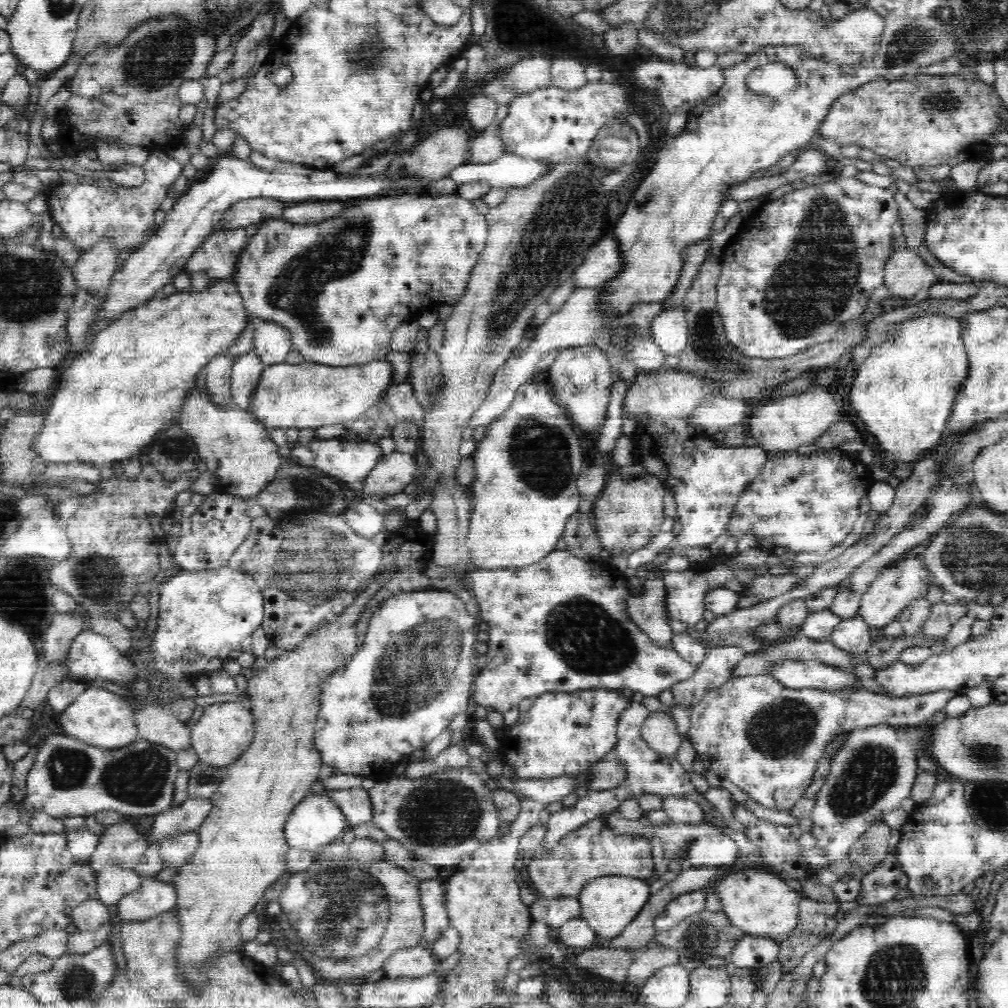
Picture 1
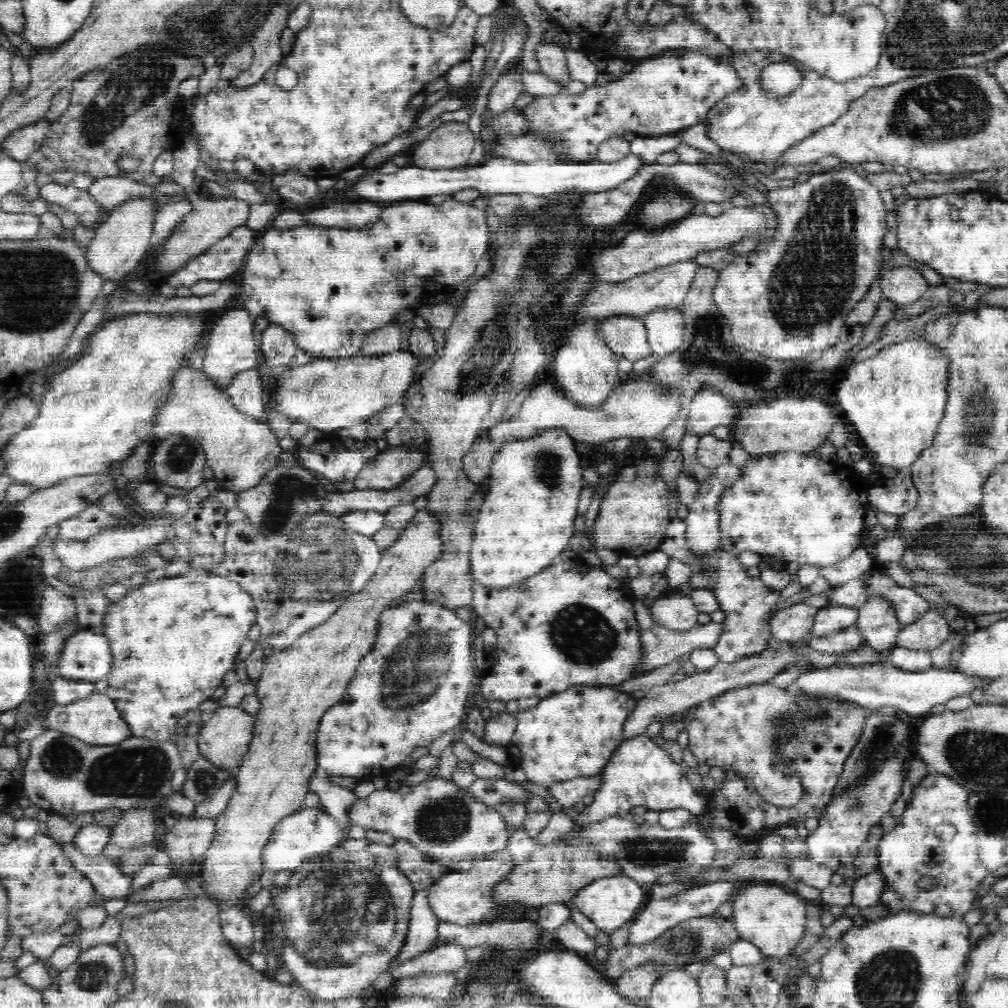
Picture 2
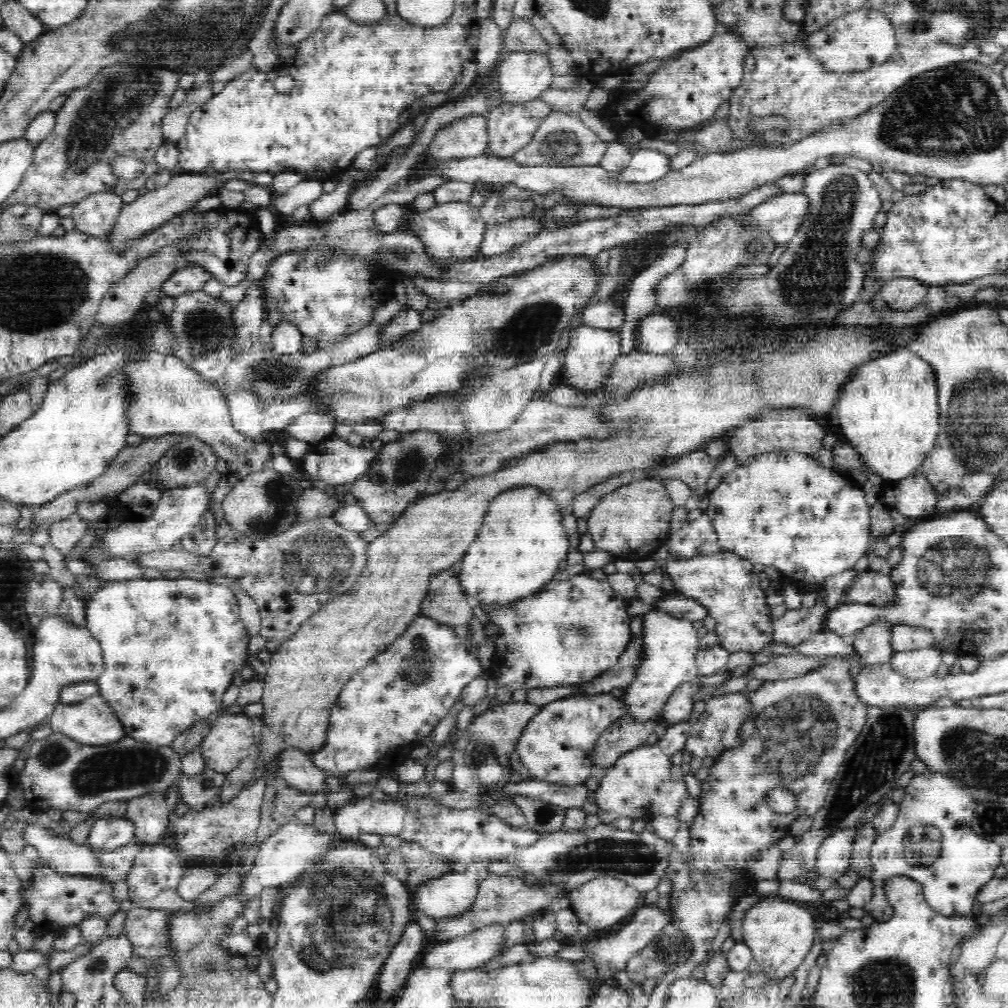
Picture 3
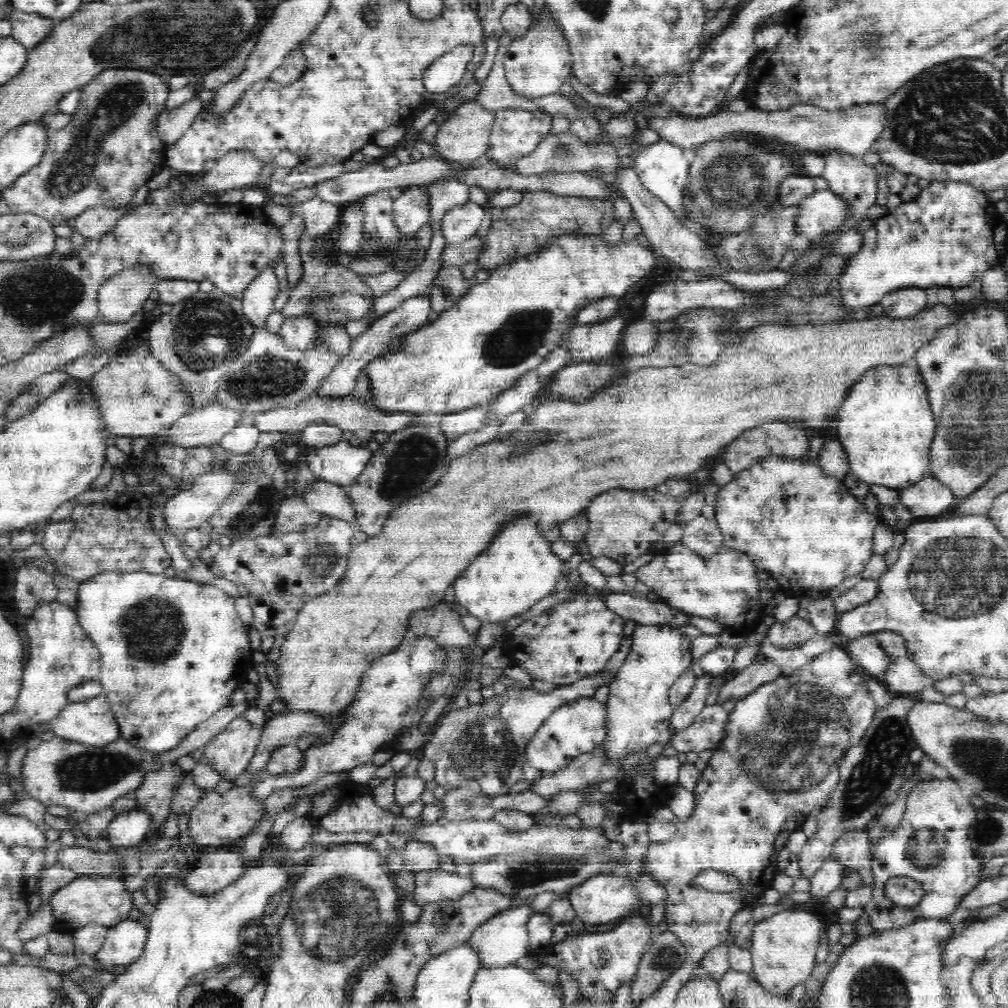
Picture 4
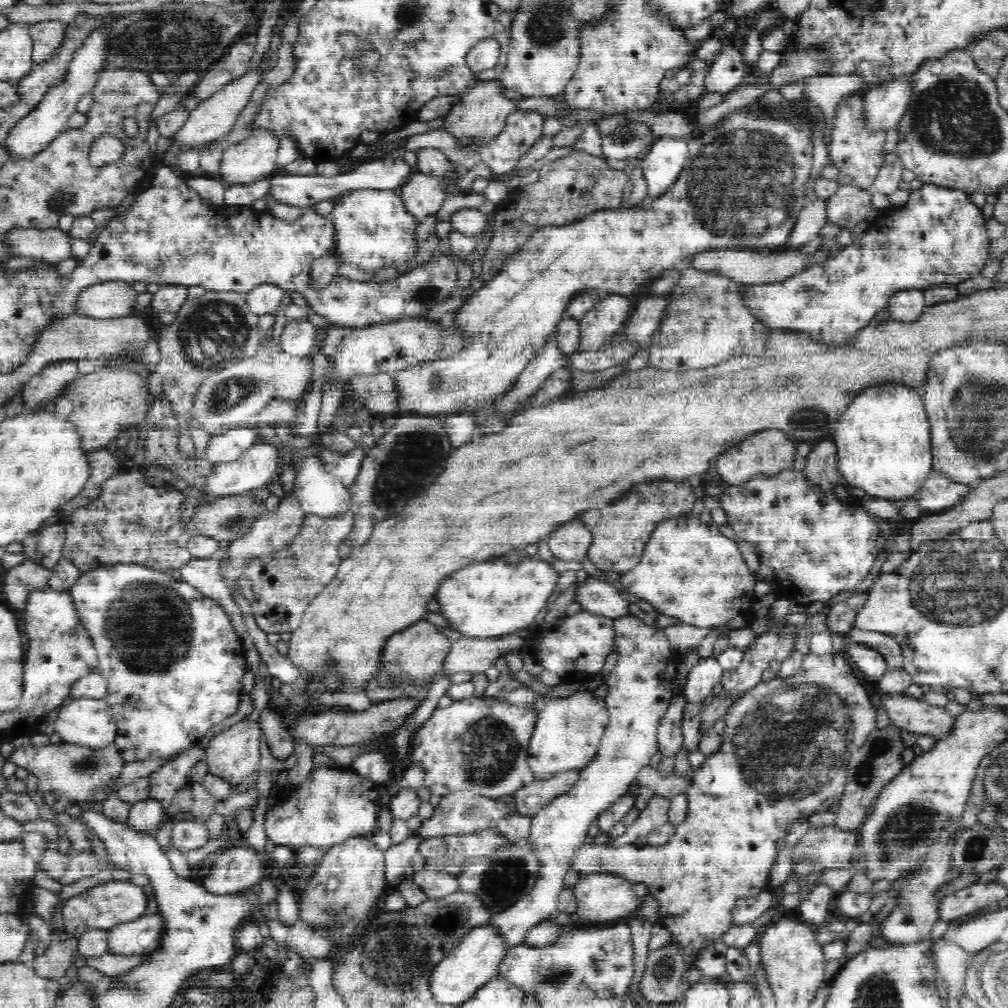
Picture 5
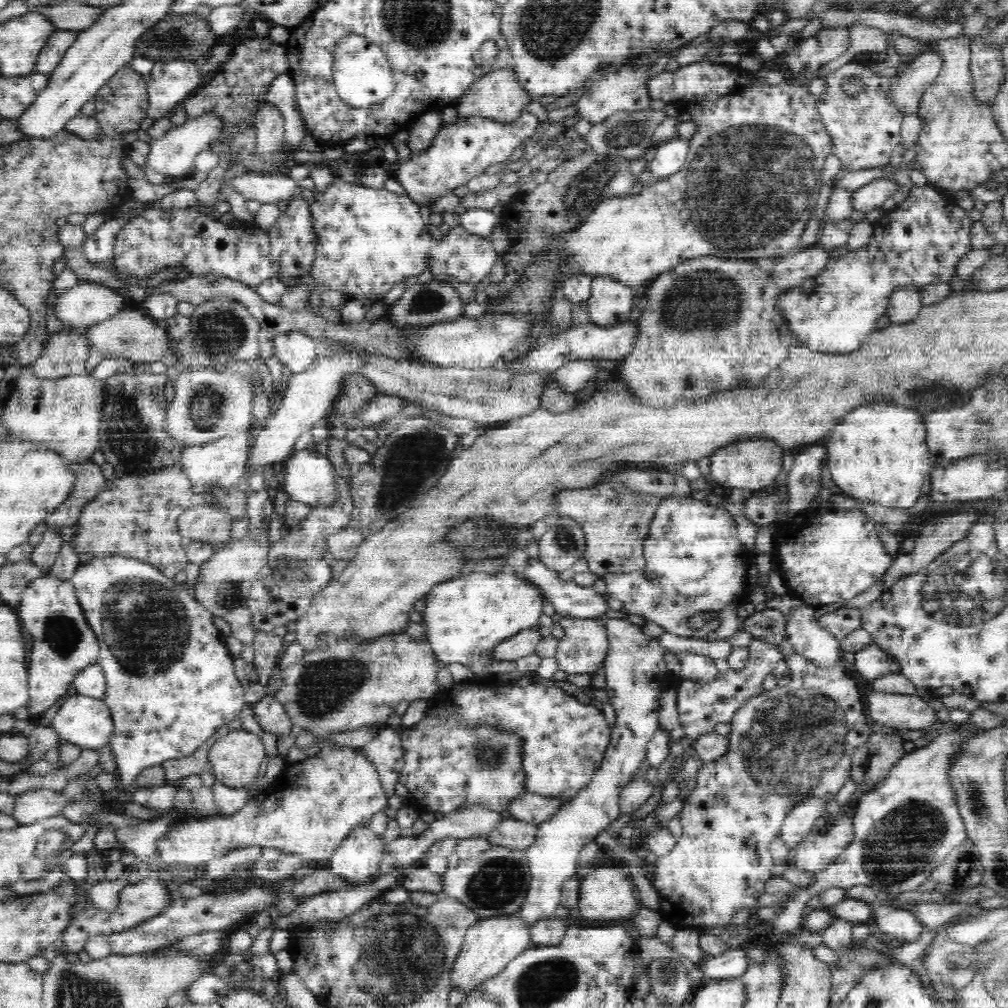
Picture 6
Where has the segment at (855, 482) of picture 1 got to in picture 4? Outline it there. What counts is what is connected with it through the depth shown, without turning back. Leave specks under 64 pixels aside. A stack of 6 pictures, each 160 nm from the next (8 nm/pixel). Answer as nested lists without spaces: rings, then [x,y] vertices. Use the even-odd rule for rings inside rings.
[[[762,455],[756,459],[755,464],[734,474],[733,480],[726,486],[720,488],[718,499],[714,506],[714,520],[724,537],[724,546],[737,550],[750,557],[758,570],[768,571],[769,575],[778,581],[779,588],[783,588],[787,594],[796,597],[814,598],[828,593],[830,589],[840,585],[846,578],[858,575],[865,570],[870,556],[873,552],[873,536],[876,527],[883,522],[876,515],[868,513],[862,501],[858,500],[854,494],[850,494],[845,486],[844,480],[835,478],[833,475],[826,475],[826,471],[818,464],[812,464],[804,458],[790,457],[784,455]]]

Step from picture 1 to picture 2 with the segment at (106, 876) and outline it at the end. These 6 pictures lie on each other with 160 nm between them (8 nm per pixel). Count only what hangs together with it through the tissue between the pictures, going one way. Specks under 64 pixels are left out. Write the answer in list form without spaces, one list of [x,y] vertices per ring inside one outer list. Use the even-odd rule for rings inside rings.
[[[62,844],[65,853],[73,859],[73,865],[81,870],[91,881],[95,888],[95,893],[107,900],[126,897],[132,892],[133,875],[126,874],[120,870],[116,862],[102,856],[84,856],[72,844]]]

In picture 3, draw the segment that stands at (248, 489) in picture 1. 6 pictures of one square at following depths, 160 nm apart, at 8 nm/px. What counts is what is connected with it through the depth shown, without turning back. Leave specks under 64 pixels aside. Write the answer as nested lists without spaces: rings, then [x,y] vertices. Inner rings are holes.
[[[154,349],[148,361],[134,365],[130,373],[133,379],[132,414],[133,433],[147,439],[186,436],[204,442],[214,457],[224,460],[228,472],[238,478],[250,477],[270,467],[273,441],[267,432],[246,435],[234,426],[227,397],[204,378],[199,370],[190,368],[182,359],[172,355],[161,355]]]

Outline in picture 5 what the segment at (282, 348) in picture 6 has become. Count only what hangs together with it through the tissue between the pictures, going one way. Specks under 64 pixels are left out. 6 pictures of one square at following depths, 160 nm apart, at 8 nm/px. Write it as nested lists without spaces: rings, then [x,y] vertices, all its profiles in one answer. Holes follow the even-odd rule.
[[[300,317],[287,322],[280,336],[282,348],[292,355],[312,354],[320,323],[314,317]]]

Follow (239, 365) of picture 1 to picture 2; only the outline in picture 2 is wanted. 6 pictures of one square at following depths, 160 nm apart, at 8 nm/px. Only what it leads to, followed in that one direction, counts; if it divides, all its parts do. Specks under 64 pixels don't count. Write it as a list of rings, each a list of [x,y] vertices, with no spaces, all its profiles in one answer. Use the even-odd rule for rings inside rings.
[[[252,366],[238,371],[225,393],[244,414],[265,419],[266,389],[260,379],[258,367]]]

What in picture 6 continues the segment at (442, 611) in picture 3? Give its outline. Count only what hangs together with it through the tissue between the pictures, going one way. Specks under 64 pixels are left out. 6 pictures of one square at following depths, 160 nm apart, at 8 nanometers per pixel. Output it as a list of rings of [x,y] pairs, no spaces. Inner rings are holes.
[[[406,631],[377,638],[365,648],[352,649],[346,641],[332,643],[327,647],[314,649],[305,653],[299,663],[286,667],[278,686],[271,690],[272,697],[281,702],[294,727],[304,727],[316,734],[354,730],[383,723],[394,713],[393,707],[403,700],[413,701],[417,698],[430,699],[436,695],[436,674],[442,669],[433,645],[425,640],[416,640],[406,635]]]

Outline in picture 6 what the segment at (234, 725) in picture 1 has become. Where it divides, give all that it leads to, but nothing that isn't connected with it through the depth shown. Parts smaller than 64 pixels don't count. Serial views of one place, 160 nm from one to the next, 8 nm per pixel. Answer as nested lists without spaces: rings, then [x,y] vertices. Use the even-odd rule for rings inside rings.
[[[240,728],[218,738],[207,757],[217,781],[238,788],[250,785],[266,752],[262,737]]]

